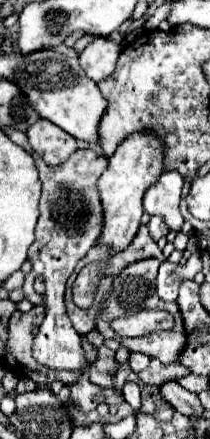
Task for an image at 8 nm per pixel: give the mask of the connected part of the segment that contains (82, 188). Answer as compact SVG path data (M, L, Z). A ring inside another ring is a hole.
M79 148L75 150L63 164L59 166L47 166L37 154L33 154L35 166L39 170L39 180L43 184L43 194L41 194L41 216L37 220L35 228L35 240L29 248L29 262L33 264L31 272L25 276L25 298L31 300L33 304L39 304L39 294L33 288L33 282L37 276L43 278L45 282L45 294L41 298L41 304L45 306L47 314L45 320L39 328L39 334L35 336L33 342L33 354L35 360L47 368L55 370L69 370L77 372L79 380L67 384L71 404L83 412L89 414L95 410L99 404L108 406L120 405L123 400L123 393L117 388L101 388L95 386L87 374L91 368L91 362L83 356L83 346L81 346L81 336L73 328L71 320L67 318L65 312L65 284L71 272L75 270L75 264L87 254L91 246L95 246L99 234L101 234L101 204L99 204L99 194L97 194L97 178L103 174L107 168L107 158L97 154L91 148Z

